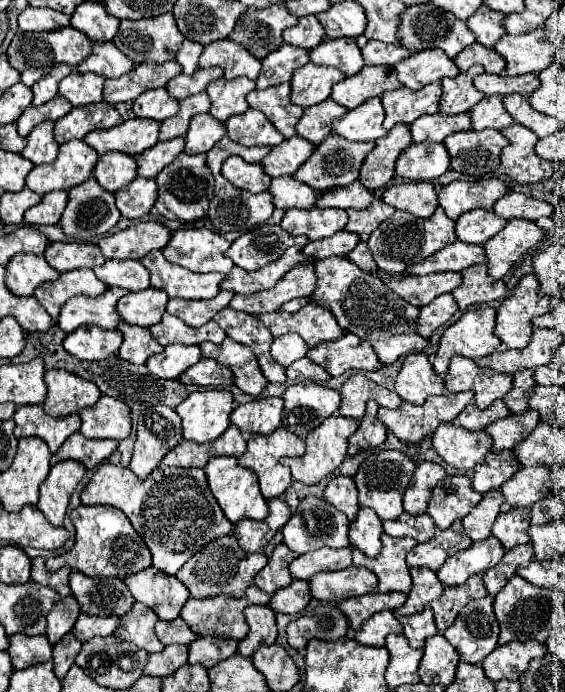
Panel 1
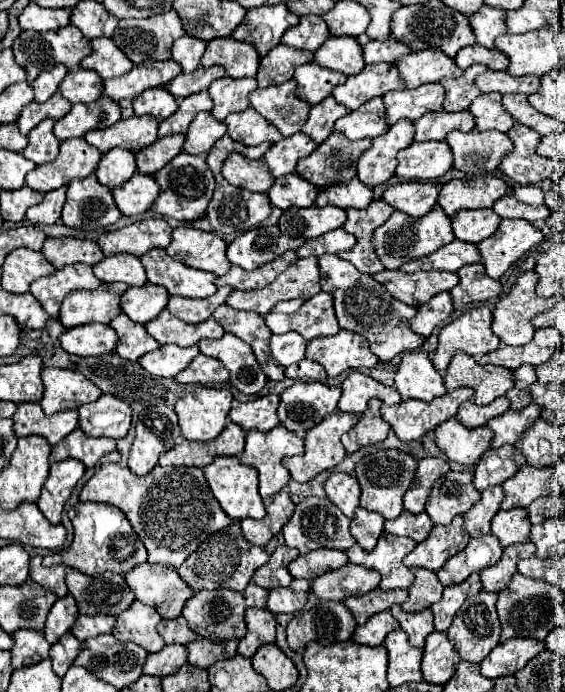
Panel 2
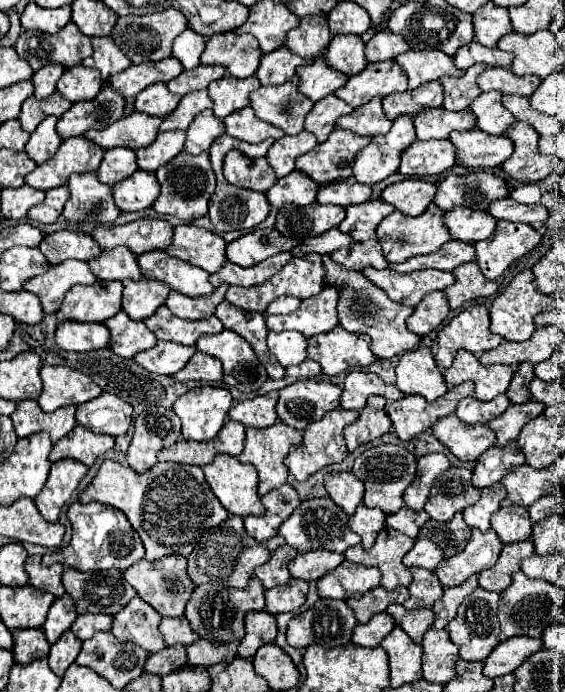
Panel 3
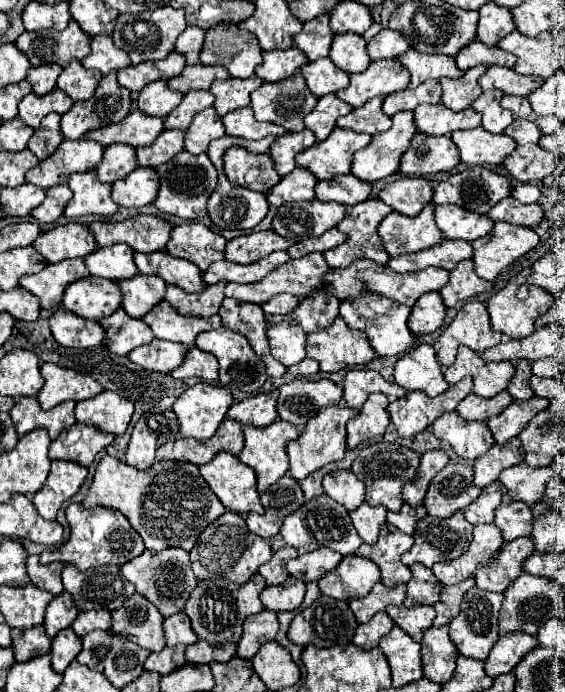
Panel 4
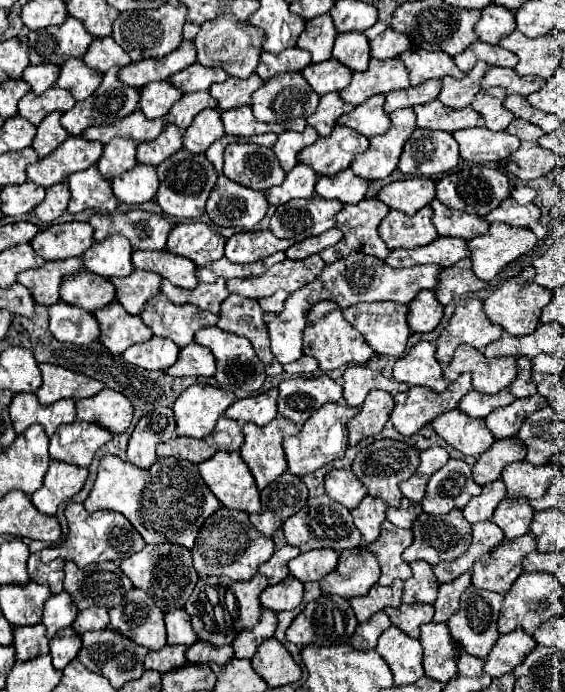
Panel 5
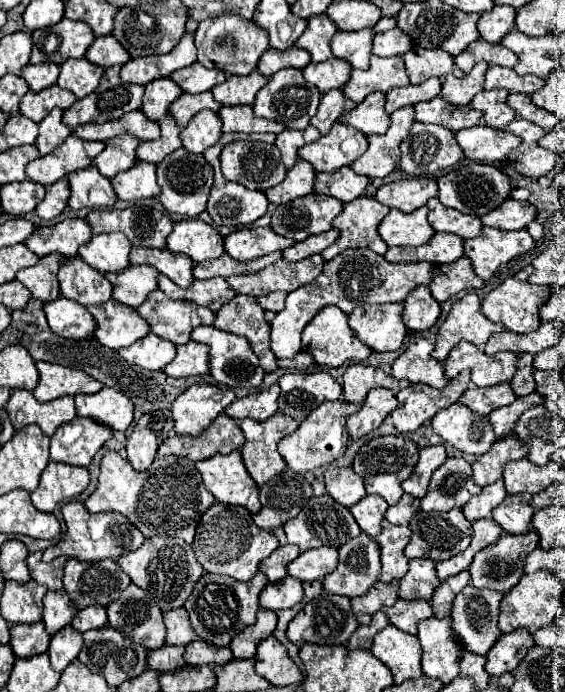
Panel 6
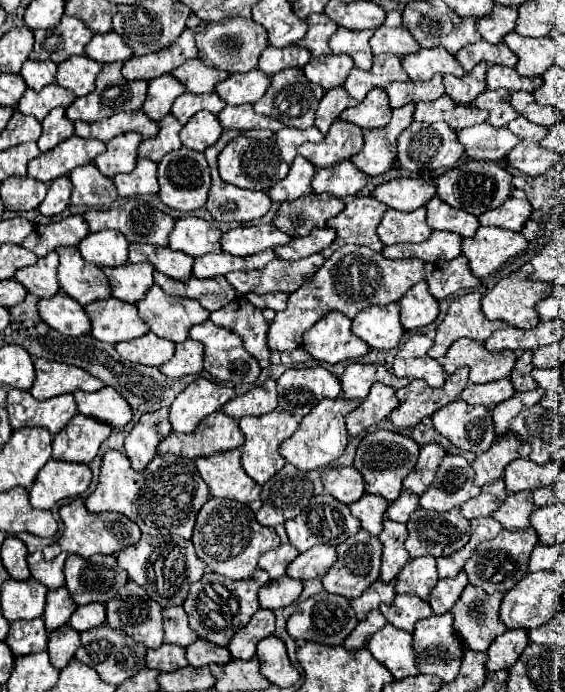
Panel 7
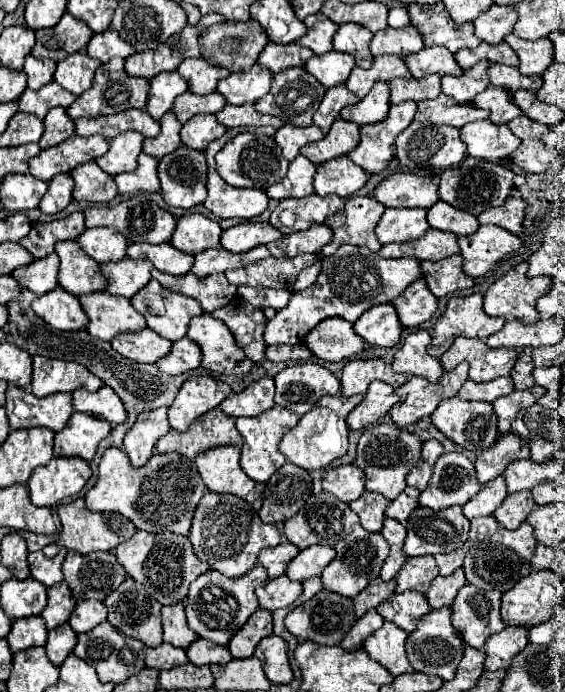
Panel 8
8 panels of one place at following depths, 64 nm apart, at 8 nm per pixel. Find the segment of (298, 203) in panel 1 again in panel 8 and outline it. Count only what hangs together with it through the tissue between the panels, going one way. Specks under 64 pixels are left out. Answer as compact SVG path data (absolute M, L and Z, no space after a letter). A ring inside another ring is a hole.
M298 154L288 168L288 174L268 186L266 194L274 200L284 200L284 198L302 198L302 196L310 196L314 192L312 188L312 178L316 174L316 166L302 154Z

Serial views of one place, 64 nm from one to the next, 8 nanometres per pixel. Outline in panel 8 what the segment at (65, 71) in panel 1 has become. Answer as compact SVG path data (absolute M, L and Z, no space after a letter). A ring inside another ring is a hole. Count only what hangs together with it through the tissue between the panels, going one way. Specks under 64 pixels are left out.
M32 54L26 56L24 62L24 72L28 76L28 88L32 90L40 90L44 84L48 84L54 78L54 70L56 70L56 62L50 58L34 58Z

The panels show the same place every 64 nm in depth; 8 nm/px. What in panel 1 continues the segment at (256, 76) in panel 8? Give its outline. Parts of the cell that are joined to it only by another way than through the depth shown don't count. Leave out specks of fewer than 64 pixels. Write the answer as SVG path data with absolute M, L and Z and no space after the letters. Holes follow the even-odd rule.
M218 78L214 82L208 84L208 96L212 100L212 108L210 114L224 122L226 118L230 118L232 114L242 114L248 110L248 102L246 102L246 94L252 92L254 80L248 78L234 78L234 80L226 80L226 78Z

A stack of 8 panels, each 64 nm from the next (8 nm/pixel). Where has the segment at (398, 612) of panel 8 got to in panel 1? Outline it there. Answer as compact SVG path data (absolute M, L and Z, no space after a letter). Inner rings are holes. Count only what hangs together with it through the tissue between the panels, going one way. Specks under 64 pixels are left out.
M430 606L412 616L398 616L398 620L404 626L404 636L410 640L412 648L424 648L426 638L438 634Z

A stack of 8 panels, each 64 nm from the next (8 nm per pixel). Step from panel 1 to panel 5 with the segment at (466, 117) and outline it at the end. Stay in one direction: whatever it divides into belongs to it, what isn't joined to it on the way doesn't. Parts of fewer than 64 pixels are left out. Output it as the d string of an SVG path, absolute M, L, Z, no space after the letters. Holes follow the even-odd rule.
M440 100L418 104L414 112L416 112L416 122L422 128L456 132L460 128L474 128L482 124L482 116L472 106L464 110L454 110L454 108L444 106Z

